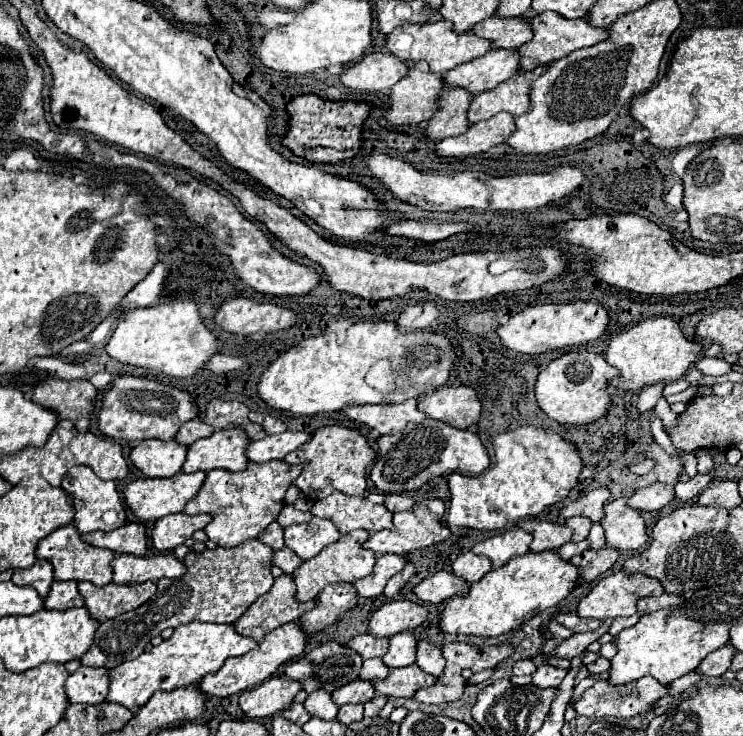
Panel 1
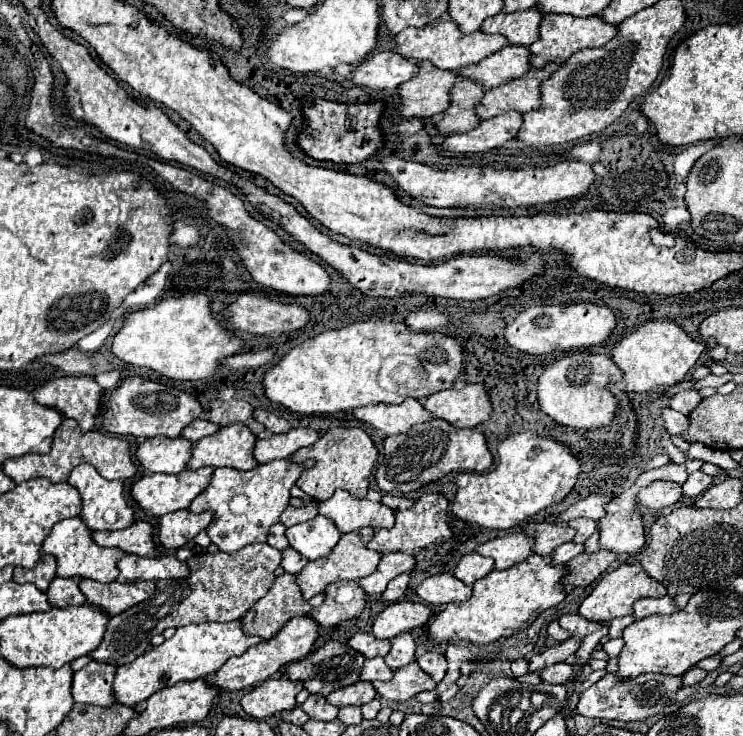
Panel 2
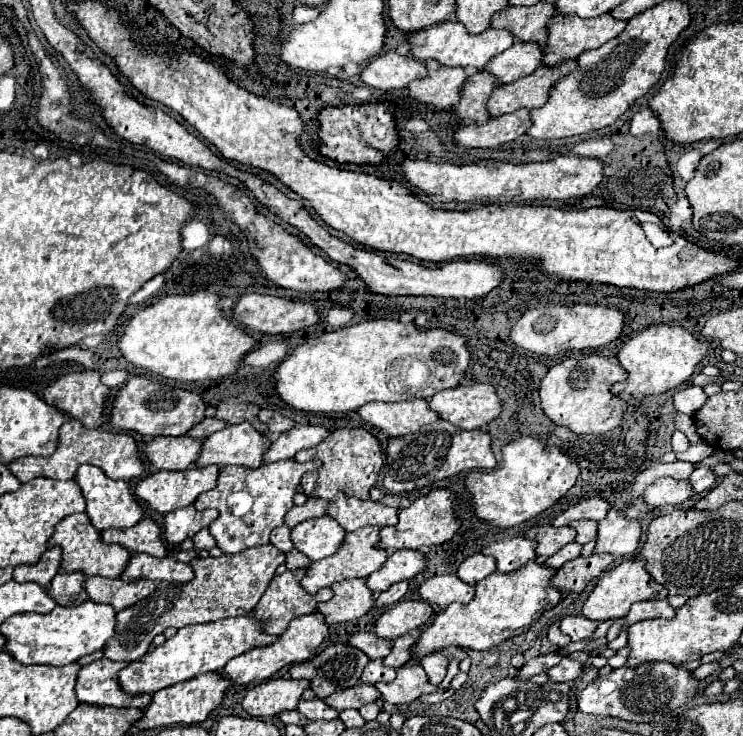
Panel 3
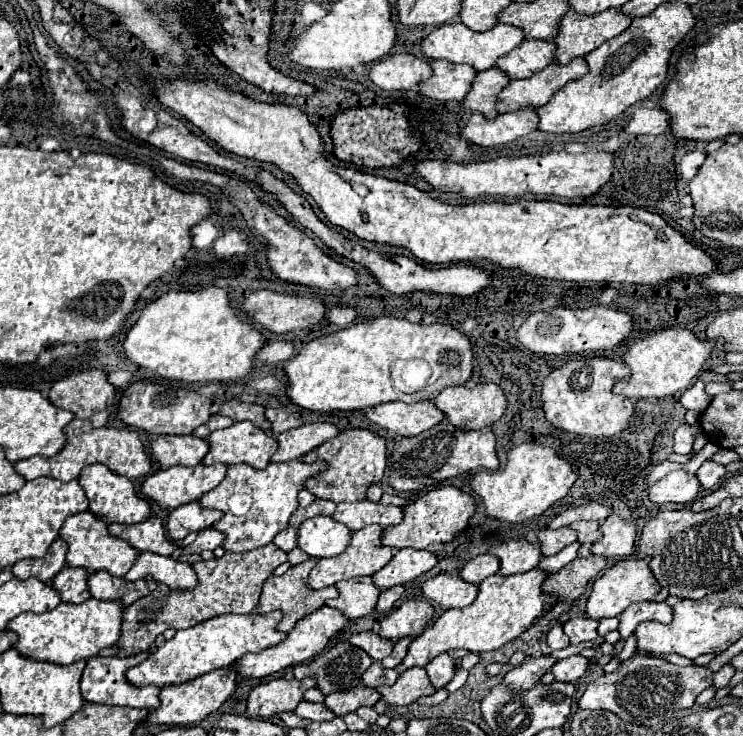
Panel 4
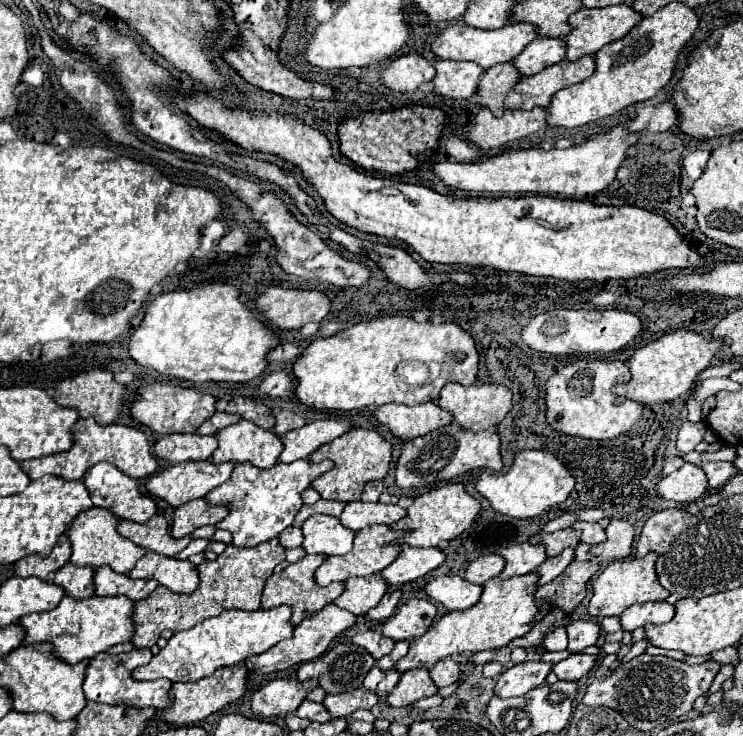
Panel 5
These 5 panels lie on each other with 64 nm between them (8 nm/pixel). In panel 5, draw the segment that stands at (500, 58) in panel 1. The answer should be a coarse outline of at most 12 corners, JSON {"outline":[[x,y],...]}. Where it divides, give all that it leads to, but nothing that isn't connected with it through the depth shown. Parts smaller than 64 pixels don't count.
{"outline":[[536,38],[510,64],[532,76],[564,60],[562,38]]}

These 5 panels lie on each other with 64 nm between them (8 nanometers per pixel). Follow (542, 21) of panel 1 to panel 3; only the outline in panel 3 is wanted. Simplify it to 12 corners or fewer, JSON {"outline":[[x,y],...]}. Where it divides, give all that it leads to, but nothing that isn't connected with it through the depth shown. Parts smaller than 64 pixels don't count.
{"outline":[[554,14],[542,64],[574,60],[600,48],[626,22],[608,16],[580,20]]}

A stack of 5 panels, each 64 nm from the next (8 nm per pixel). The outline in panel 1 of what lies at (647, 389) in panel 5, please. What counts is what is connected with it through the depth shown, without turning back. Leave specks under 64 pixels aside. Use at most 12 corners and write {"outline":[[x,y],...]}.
{"outline":[[668,316],[614,334],[612,382],[642,390],[672,382],[700,356]]}

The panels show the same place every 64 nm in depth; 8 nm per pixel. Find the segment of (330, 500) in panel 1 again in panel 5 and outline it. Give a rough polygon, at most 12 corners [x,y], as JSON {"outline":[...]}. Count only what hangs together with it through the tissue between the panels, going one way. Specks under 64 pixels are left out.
{"outline":[[348,502],[340,522],[358,532],[396,524],[406,510],[382,502]]}

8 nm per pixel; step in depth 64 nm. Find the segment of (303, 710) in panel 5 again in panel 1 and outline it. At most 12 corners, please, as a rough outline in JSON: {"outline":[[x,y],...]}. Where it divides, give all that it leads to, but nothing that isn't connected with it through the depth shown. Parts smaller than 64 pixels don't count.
{"outline":[[312,692],[304,706],[312,716],[332,720],[338,714],[330,692]]}

